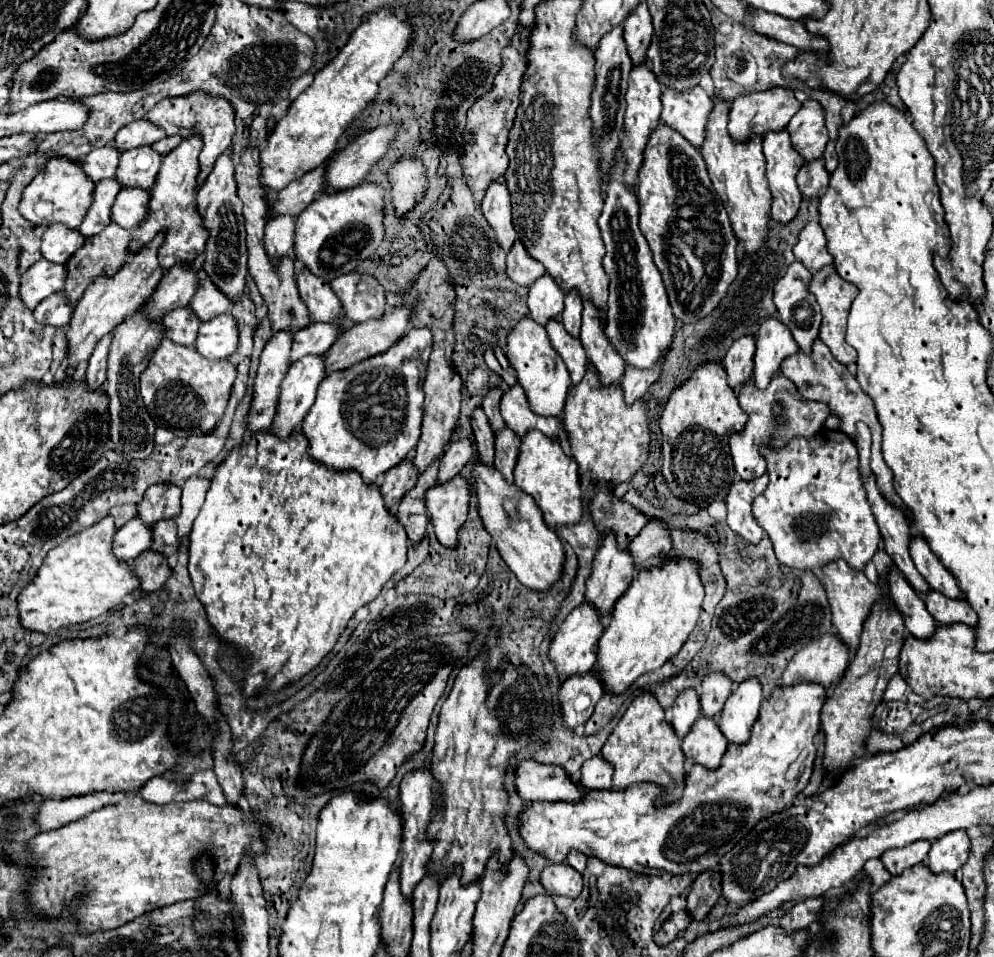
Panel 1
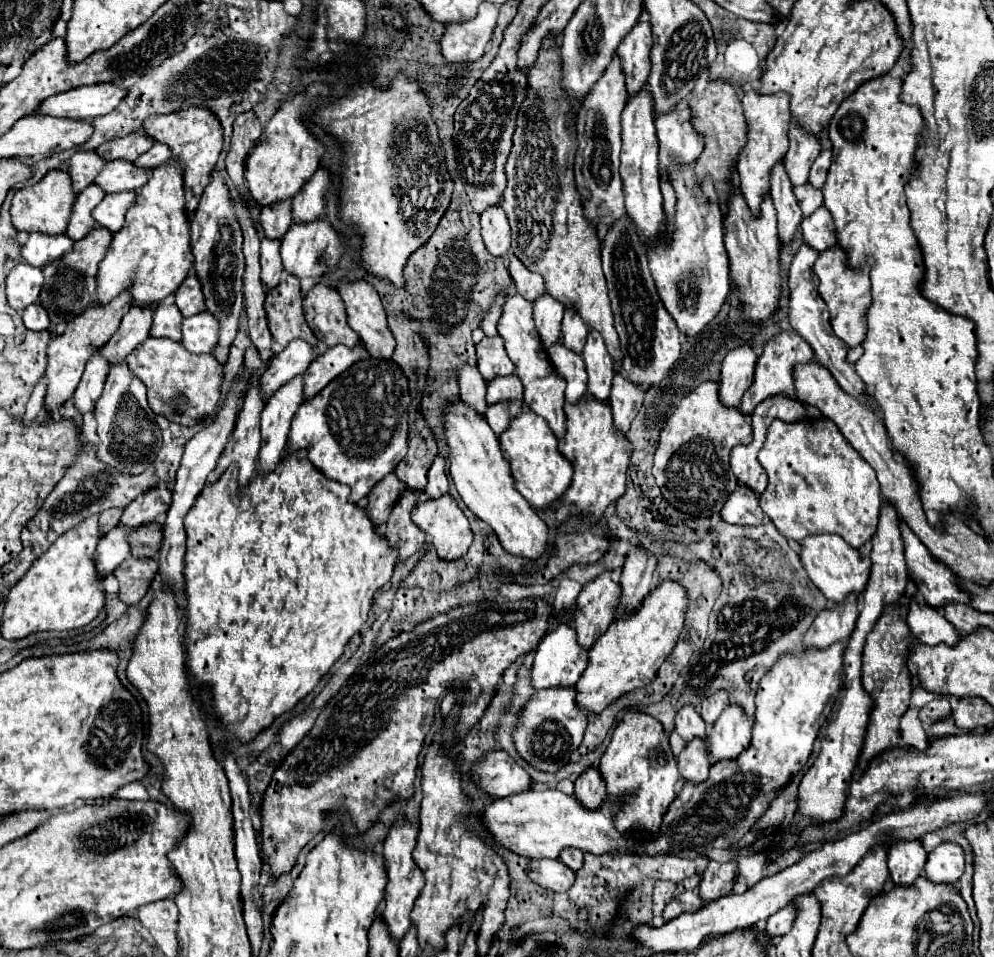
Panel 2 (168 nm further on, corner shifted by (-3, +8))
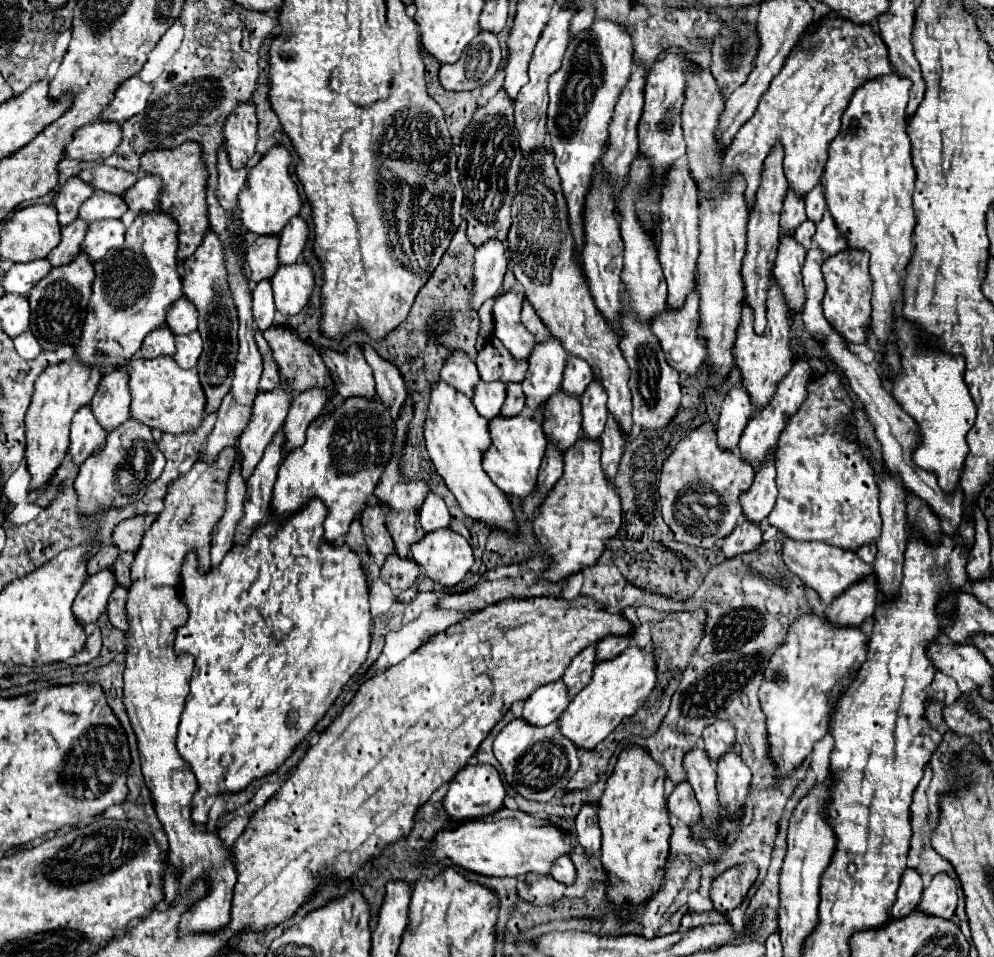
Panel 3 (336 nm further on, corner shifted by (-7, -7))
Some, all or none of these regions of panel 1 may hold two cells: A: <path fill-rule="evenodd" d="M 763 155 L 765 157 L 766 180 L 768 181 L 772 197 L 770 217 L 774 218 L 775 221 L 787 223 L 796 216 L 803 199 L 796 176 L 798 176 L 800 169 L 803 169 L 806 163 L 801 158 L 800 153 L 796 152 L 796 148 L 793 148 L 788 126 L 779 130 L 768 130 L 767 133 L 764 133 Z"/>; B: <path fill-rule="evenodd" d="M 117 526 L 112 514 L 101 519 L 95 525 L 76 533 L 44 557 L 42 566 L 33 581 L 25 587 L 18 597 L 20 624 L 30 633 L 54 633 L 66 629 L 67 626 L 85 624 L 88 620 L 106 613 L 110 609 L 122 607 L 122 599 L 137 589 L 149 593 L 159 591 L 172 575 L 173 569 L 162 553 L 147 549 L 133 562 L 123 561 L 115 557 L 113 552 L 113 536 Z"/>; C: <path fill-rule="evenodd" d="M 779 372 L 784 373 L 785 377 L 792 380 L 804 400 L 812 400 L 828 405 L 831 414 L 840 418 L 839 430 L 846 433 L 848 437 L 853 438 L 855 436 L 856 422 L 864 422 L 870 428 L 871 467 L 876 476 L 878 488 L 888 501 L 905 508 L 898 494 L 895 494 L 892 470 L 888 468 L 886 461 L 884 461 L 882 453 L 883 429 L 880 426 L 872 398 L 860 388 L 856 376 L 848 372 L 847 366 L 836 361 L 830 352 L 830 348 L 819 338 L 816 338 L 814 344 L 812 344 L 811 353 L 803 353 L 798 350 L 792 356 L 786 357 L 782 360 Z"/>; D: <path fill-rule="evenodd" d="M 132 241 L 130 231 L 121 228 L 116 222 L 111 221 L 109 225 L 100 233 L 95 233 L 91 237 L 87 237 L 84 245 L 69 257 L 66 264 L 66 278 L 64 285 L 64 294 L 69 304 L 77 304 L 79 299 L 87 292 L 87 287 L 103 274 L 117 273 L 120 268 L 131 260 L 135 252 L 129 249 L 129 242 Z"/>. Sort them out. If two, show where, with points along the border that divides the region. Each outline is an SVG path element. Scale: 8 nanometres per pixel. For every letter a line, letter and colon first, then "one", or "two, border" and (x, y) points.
A: one
B: two, border (131, 562), (131, 569), (140, 581), (139, 588)
C: one
D: one

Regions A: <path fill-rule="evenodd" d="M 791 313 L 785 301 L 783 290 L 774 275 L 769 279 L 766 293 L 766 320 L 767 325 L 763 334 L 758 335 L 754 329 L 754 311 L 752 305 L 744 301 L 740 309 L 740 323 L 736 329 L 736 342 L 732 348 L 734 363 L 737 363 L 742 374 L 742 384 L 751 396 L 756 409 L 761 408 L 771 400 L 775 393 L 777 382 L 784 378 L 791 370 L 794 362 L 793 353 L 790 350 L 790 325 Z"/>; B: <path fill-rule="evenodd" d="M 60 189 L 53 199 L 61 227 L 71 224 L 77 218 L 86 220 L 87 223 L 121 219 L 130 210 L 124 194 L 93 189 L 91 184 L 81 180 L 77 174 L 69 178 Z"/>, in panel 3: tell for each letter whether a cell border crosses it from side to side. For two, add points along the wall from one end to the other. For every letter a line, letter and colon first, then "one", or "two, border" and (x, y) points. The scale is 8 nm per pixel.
A: one
B: two, border (94, 189), (78, 209), (78, 217)

